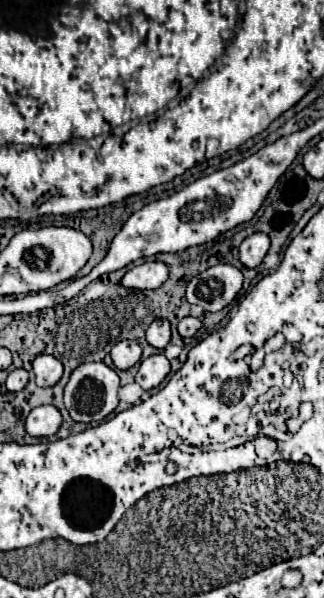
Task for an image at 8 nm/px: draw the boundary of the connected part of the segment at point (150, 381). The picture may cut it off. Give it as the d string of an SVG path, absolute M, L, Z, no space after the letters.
M154 354L146 360L142 360L138 374L136 374L136 382L144 388L144 390L152 390L156 386L160 386L160 382L168 376L170 372L170 362L166 360L164 354Z

